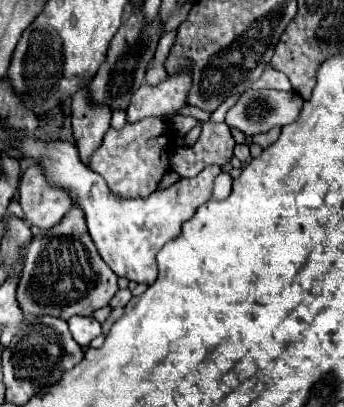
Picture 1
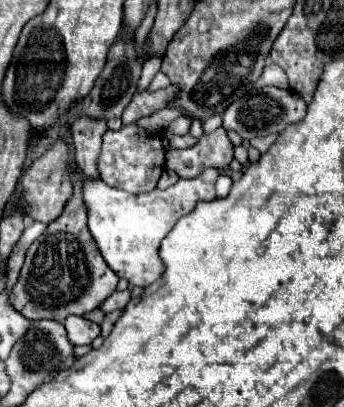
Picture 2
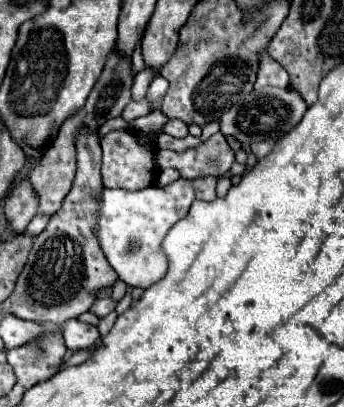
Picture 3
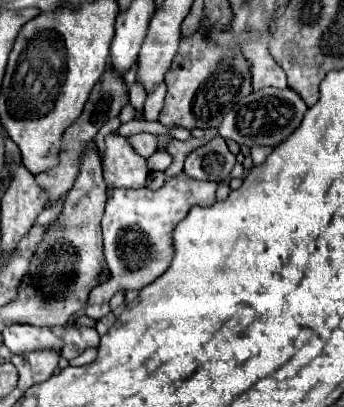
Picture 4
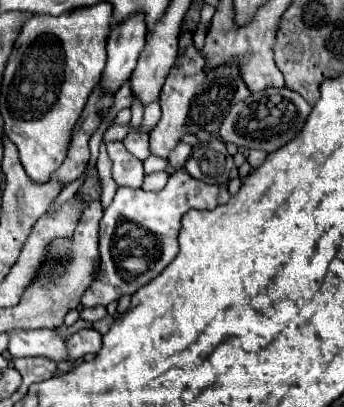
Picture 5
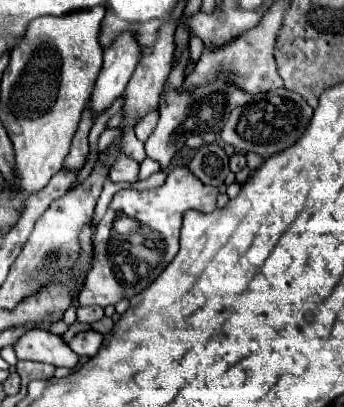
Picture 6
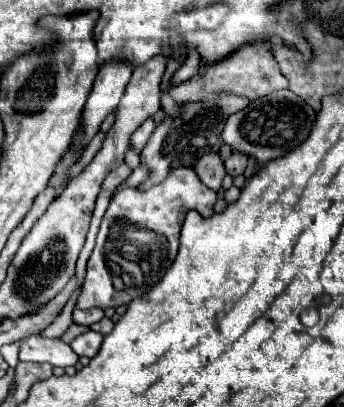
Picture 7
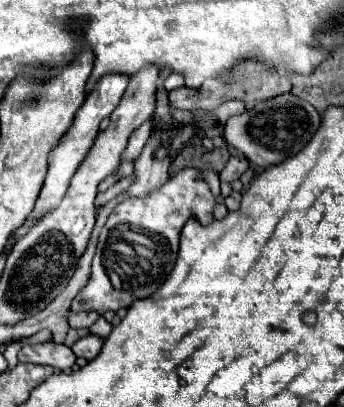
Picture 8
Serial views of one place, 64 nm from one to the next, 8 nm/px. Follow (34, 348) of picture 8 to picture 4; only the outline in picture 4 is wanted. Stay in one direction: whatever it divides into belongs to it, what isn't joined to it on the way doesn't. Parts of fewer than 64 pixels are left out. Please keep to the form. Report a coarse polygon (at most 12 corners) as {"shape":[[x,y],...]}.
{"shape":[[8,324],[2,330],[12,354],[32,348],[60,350],[50,328]]}

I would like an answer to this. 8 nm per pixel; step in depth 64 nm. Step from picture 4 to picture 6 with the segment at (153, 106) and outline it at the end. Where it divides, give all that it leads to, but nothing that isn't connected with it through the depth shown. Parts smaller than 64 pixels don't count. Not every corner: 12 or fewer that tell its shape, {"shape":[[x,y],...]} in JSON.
{"shape":[[158,110],[150,112],[136,124],[140,140],[152,134],[156,128]]}

